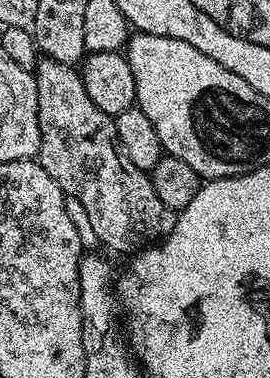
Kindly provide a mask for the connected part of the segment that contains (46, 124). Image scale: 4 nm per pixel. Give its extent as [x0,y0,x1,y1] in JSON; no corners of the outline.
[34,57,177,256]

